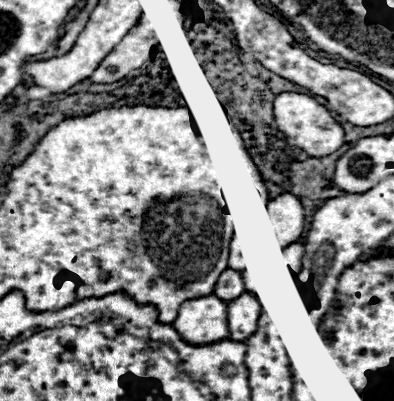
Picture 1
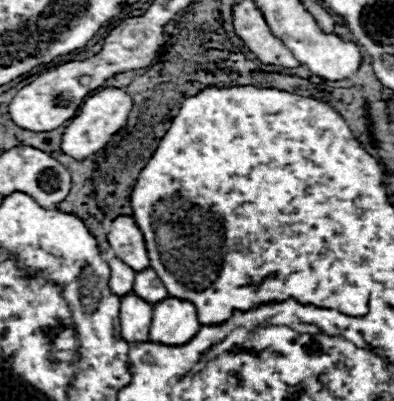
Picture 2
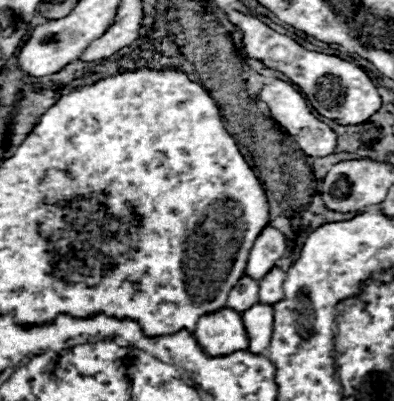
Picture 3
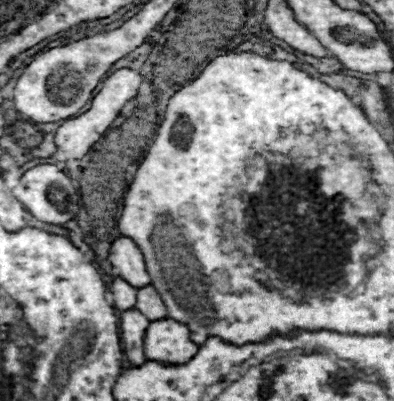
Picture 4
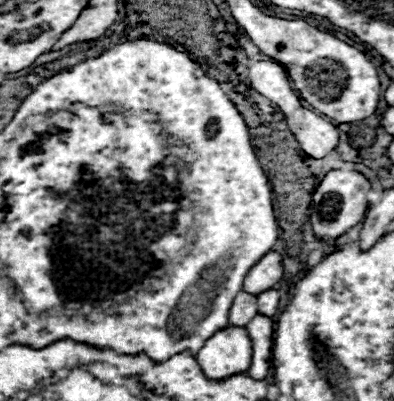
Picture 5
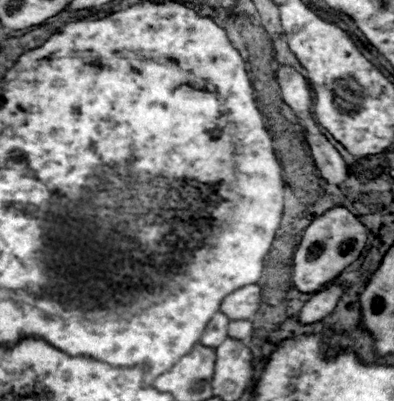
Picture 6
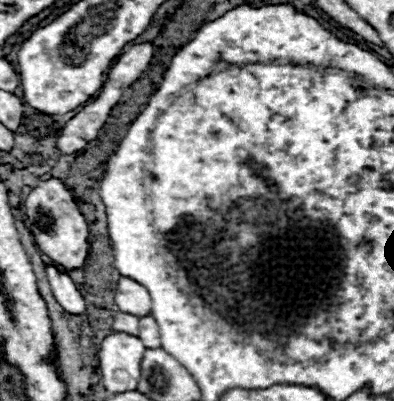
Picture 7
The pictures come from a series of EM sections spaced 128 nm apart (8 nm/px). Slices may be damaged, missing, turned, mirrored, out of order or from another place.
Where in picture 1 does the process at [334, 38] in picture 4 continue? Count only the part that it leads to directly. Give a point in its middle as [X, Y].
[120, 9]

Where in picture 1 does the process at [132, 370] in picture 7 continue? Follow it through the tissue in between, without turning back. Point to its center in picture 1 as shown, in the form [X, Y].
[244, 315]

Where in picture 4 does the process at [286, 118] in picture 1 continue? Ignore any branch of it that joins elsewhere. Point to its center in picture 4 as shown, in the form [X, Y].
[74, 138]

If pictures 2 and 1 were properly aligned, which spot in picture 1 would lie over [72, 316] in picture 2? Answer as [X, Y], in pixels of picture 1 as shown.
[337, 308]

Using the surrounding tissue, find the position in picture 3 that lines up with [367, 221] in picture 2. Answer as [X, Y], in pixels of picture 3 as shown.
[26, 221]

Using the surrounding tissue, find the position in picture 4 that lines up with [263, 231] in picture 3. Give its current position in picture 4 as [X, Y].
[130, 231]

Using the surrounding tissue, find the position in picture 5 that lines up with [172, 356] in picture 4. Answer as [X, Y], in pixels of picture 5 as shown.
[221, 356]

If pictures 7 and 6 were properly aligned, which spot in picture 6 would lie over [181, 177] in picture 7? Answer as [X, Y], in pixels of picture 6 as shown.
[217, 181]

